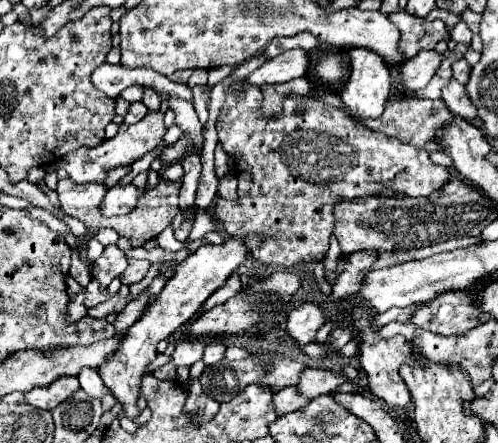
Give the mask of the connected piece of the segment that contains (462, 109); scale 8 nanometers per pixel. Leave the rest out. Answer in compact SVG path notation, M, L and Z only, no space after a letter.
M450 81L444 89L442 89L442 99L446 103L446 107L454 113L454 115L460 115L464 117L466 121L474 123L478 119L478 113L474 109L474 103L470 101L470 97L466 97L466 89L462 83L458 81Z

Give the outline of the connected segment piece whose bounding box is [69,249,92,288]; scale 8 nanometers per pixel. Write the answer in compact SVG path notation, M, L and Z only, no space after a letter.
M72 249L69 275L71 275L83 288L91 281L89 262L80 259L77 249Z

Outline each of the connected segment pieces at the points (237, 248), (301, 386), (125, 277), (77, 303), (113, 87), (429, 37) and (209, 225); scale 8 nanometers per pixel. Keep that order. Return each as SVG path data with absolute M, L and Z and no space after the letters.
M230 237L222 245L202 245L198 251L188 255L182 263L178 263L174 277L170 277L158 295L156 303L148 305L142 319L136 321L128 331L124 341L120 343L118 351L112 359L108 359L100 369L100 377L104 385L110 389L110 393L116 397L116 401L122 405L124 415L132 421L138 419L138 397L140 397L140 383L146 375L146 369L150 361L156 357L156 345L158 341L166 339L170 333L174 333L180 325L184 325L188 319L192 319L202 303L248 259L246 249L246 237Z
M306 369L302 373L302 379L298 383L298 391L304 393L308 399L314 399L318 395L328 395L342 383L346 383L348 377L340 371L330 369Z
M130 259L130 261L128 261L128 267L126 267L126 271L120 275L120 281L122 281L124 285L138 283L138 281L142 281L142 279L146 277L146 273L148 273L148 267L150 267L150 263L148 263L148 261Z
M82 289L82 291L76 295L74 303L68 305L68 319L70 319L70 321L78 321L78 319L82 319L82 317L88 313L88 307L84 305L84 291L86 291L86 289Z
M102 63L92 73L92 83L96 89L106 93L108 97L118 97L122 89L130 85L150 85L160 93L176 95L182 99L192 99L192 91L182 83L172 83L168 77L154 73L150 69L126 69L126 65L110 65Z
M404 11L388 13L388 17L400 29L398 47L406 59L414 57L422 49L432 49L439 41L450 38L450 33L446 34L446 25L440 19L426 23L420 17L414 17Z
M200 211L194 215L194 221L192 221L192 229L190 229L190 241L196 241L196 239L202 239L208 231L214 231L214 223L212 223L212 215L206 213L206 211Z

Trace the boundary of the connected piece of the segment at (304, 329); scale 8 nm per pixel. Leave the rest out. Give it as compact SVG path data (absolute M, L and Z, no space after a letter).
M310 301L298 303L296 309L292 309L288 315L288 333L300 343L314 341L316 331L322 325L324 325L322 311L316 303L310 303Z

